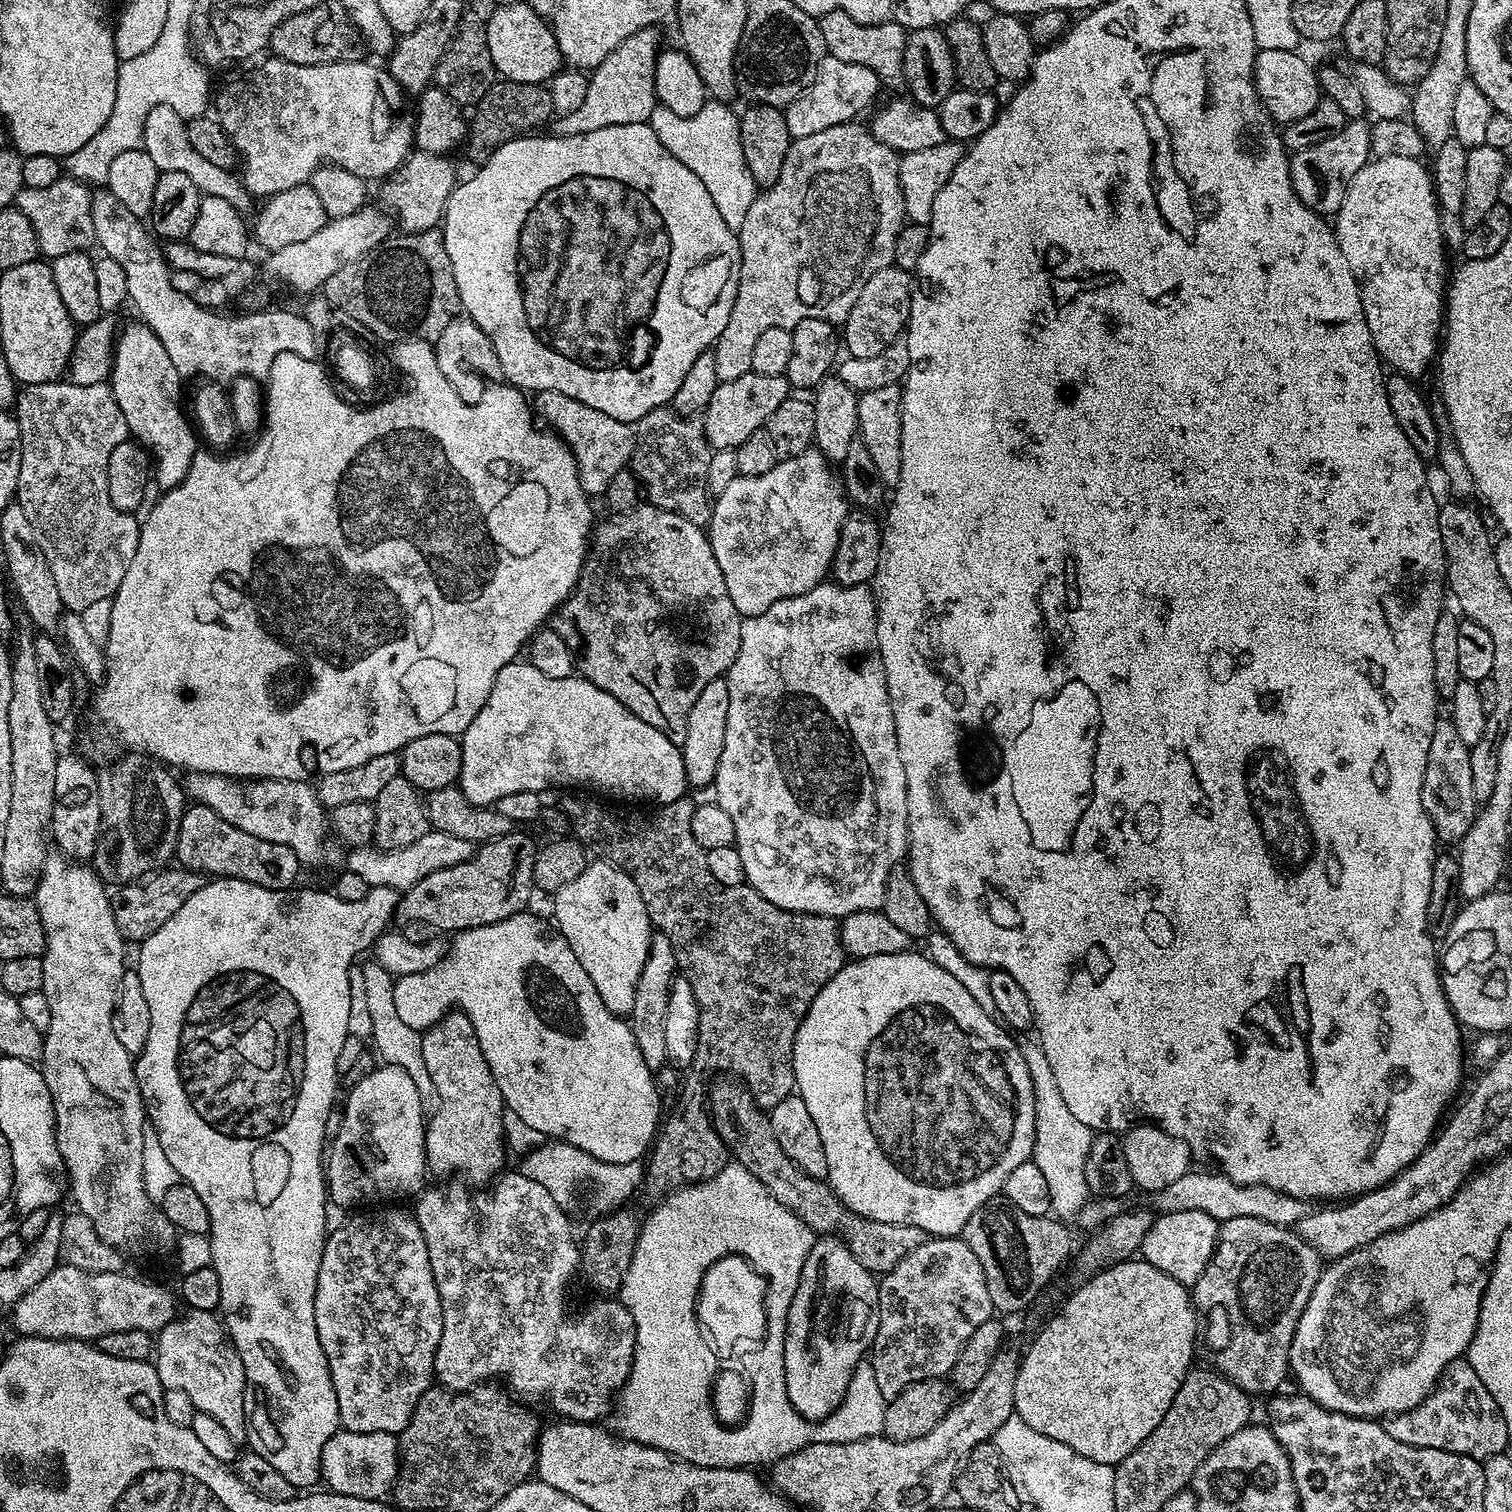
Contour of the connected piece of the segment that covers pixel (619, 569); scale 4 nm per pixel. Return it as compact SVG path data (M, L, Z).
M641 502L628 512L618 512L609 515L609 520L604 520L595 525L588 546L588 557L580 571L578 582L568 599L552 613L550 626L570 646L576 655L576 672L589 680L598 690L606 690L606 694L614 694L626 710L630 710L642 722L654 726L654 730L662 730L670 742L682 746L686 742L686 722L690 718L690 709L694 702L698 702L698 694L710 686L712 680L721 679L727 673L728 667L738 658L738 650L742 646L742 619L739 610L730 599L730 590L726 590L726 578L722 578L722 569L718 567L718 558L714 558L712 543L708 540L707 531L701 525L690 522L690 518L682 518L682 514L674 514L670 510L662 510L658 506Z

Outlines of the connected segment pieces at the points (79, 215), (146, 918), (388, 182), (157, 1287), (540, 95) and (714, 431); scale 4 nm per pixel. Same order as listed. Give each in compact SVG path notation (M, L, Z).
M61 178L52 186L42 189L24 187L16 196L15 207L20 208L26 218L30 218L30 226L34 226L34 234L38 234L38 246L45 257L55 258L93 247L96 235L89 185L79 180Z
M165 866L159 872L152 872L141 880L123 885L112 900L114 922L120 935L128 942L143 942L150 934L154 934L154 930L158 930L158 926L162 926L162 922L166 922L166 918L178 914L182 902L186 902L186 898L190 898L190 894L197 892L204 883L205 877L199 872L179 866Z
M413 150L400 164L400 169L379 185L379 203L390 213L401 233L425 232L443 221L444 208L458 183L456 168L450 161L448 156Z
M67 1262L61 1263L11 1308L12 1324L20 1336L45 1336L55 1340L95 1342L102 1334L110 1334L114 1330L142 1330L158 1334L177 1316L177 1297L173 1293L172 1297L160 1284L147 1284L136 1276L124 1275L123 1271L87 1272Z
M497 79L495 84L486 90L486 94L474 106L476 112L467 121L468 135L466 137L466 149L468 156L482 166L506 142L516 140L519 136L535 133L537 130L553 119L554 113L550 94L547 87L542 84L530 82L514 82L513 80Z
M750 371L742 374L742 378L721 380L710 397L710 402L704 407L702 423L704 436L708 440L708 447L736 449L750 434L761 431L767 425L770 414L782 406L790 395L790 385L787 375L771 376Z

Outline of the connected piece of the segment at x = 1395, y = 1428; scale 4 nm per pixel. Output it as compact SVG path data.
M1464 1358L1455 1360L1445 1370L1436 1391L1431 1392L1417 1408L1398 1416L1389 1416L1383 1425L1390 1438L1398 1438L1398 1442L1406 1442L1406 1446L1446 1450L1481 1462L1490 1456L1501 1455L1507 1449L1504 1447L1510 1444L1498 1402L1494 1402L1490 1390L1482 1386L1482 1378L1474 1374L1474 1366L1470 1366Z

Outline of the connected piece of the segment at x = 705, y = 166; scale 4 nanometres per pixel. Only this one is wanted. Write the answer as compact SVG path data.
M709 99L696 114L689 117L679 117L673 110L663 106L657 106L652 112L650 121L654 134L658 134L658 142L682 162L682 166L687 166L698 178L702 178L702 186L710 190L710 198L714 198L714 206L718 206L718 214L734 230L739 230L742 222L746 222L746 214L750 214L750 206L756 201L758 186L750 174L750 166L746 166L746 154L742 154L742 138L740 137L740 117L734 111L731 112L727 103L719 100Z

